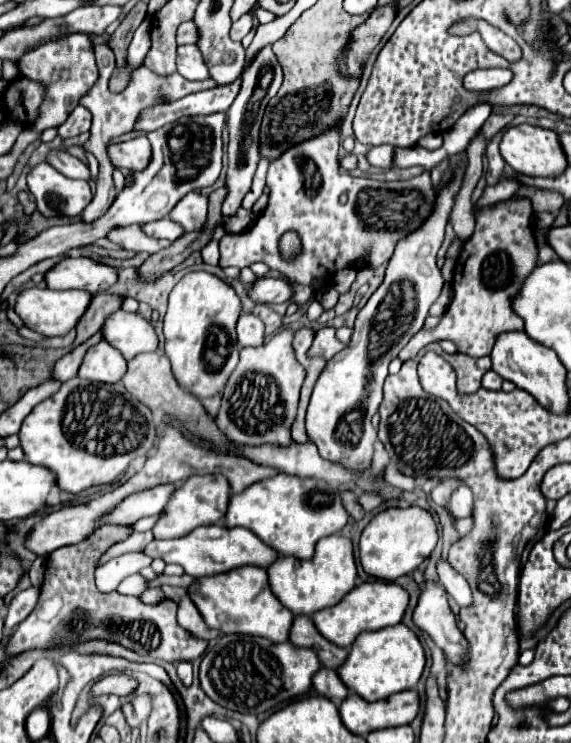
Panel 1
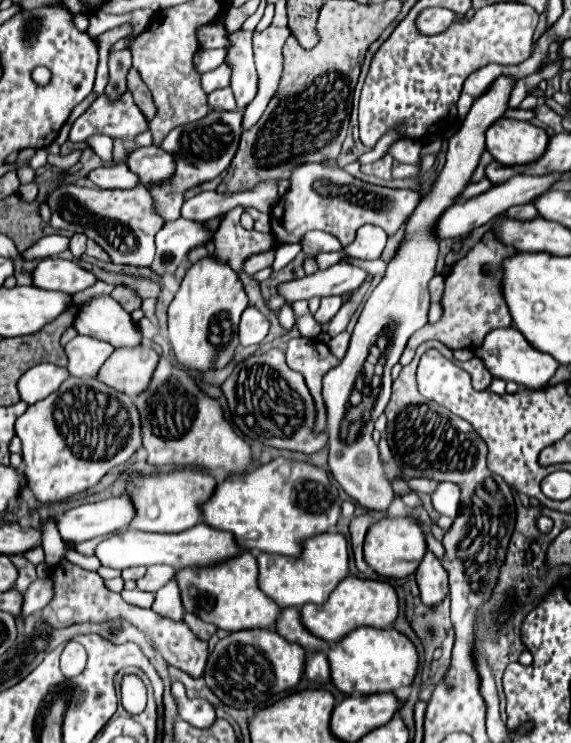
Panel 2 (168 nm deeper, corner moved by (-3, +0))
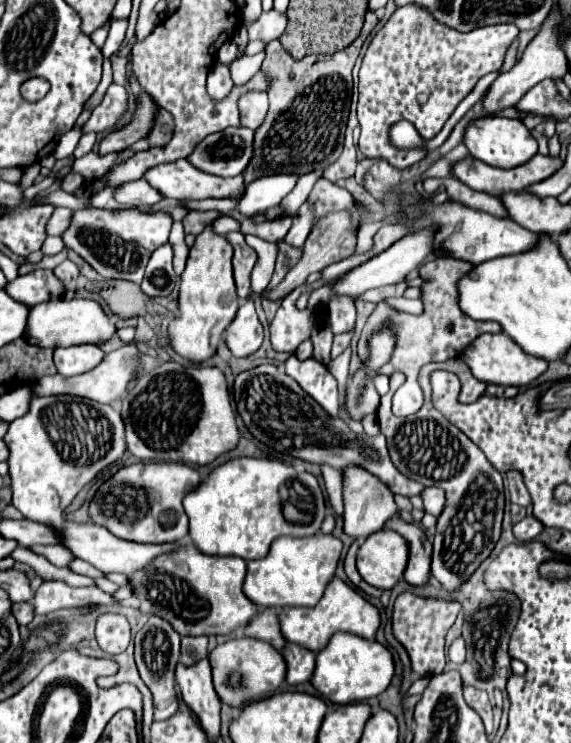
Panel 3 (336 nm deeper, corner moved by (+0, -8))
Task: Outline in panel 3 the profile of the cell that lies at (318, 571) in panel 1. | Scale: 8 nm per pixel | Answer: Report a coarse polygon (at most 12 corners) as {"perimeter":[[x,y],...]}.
{"perimeter":[[333,534],[277,538],[247,564],[259,608],[313,606],[335,576]]}

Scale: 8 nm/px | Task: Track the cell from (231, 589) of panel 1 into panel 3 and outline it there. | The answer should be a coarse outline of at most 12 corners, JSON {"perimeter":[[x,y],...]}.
{"perimeter":[[189,542],[129,578],[143,614],[181,636],[241,630],[259,612],[247,562]]}

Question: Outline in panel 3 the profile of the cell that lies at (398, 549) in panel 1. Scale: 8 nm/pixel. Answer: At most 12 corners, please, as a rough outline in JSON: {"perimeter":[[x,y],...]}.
{"perimeter":[[383,528],[361,544],[357,570],[391,590],[403,578],[409,542]]}

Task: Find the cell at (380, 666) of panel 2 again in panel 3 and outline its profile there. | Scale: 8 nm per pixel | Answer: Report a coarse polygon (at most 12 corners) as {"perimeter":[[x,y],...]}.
{"perimeter":[[335,634],[313,686],[335,704],[379,696],[395,676],[377,640]]}

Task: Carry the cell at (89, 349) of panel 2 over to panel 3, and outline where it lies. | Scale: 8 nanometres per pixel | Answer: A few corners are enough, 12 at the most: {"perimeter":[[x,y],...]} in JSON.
{"perimeter":[[93,344],[55,348],[61,376],[93,370],[105,352]]}

